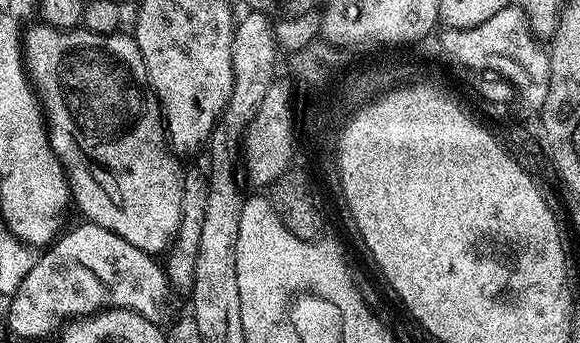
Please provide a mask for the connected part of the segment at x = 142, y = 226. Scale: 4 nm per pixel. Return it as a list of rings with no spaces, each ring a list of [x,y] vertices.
[[[44,24],[38,26],[30,36],[29,33],[27,36],[27,66],[39,87],[40,93],[43,95],[44,105],[51,117],[51,126],[55,131],[55,149],[68,173],[71,183],[71,196],[75,201],[75,206],[78,206],[85,213],[84,217],[88,221],[123,236],[123,240],[127,240],[127,244],[135,244],[135,248],[139,248],[143,252],[161,256],[160,254],[165,249],[166,253],[174,245],[177,233],[181,228],[183,192],[185,191],[187,178],[186,175],[181,175],[181,166],[177,163],[179,161],[178,155],[170,147],[165,133],[165,119],[161,117],[161,105],[157,102],[157,94],[149,83],[147,68],[143,64],[143,56],[137,47],[136,38],[125,32],[92,34],[90,30],[84,28],[75,31],[63,31]]]

